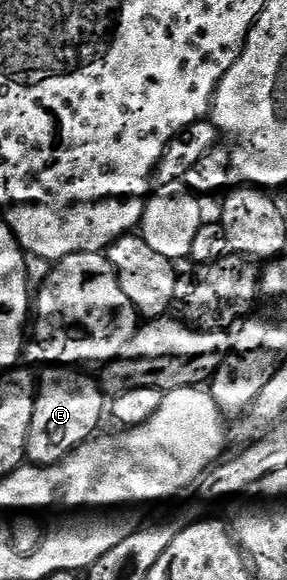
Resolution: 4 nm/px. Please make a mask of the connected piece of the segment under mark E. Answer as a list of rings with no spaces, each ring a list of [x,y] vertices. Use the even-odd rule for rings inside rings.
[[[60,363],[54,364],[52,367],[49,367],[49,370],[44,374],[40,374],[38,383],[37,383],[37,398],[35,399],[35,415],[31,415],[31,431],[27,435],[27,447],[25,448],[26,458],[32,464],[35,465],[53,465],[56,461],[61,461],[62,458],[66,457],[70,451],[73,449],[78,449],[82,443],[90,440],[98,432],[97,428],[101,425],[101,420],[104,417],[107,417],[107,397],[105,401],[105,393],[101,390],[101,385],[92,377],[89,373],[84,373],[84,368],[81,367],[70,367],[68,365],[62,365]]]

